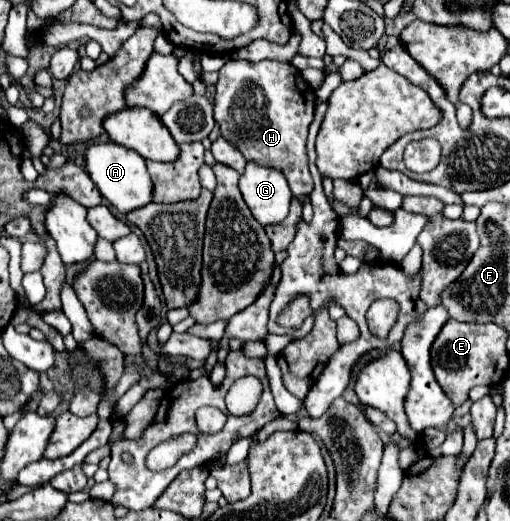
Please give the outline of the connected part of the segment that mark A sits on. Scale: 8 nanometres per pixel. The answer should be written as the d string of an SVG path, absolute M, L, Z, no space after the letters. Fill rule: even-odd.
M110 140L92 144L84 150L84 168L86 168L88 176L92 178L92 182L96 184L96 188L100 190L100 194L118 212L126 214L126 212L132 212L132 210L152 202L152 180L146 172L146 162L138 152L124 148Z

